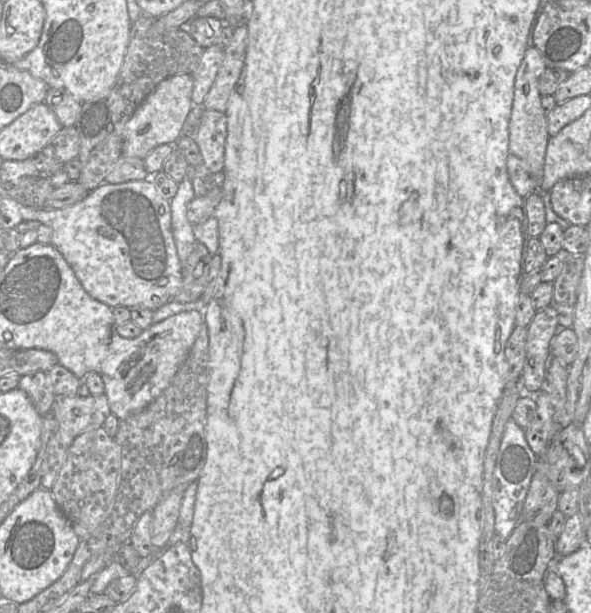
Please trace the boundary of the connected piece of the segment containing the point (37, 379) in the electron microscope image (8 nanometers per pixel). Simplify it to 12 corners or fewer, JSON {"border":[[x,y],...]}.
{"border":[[47,372],[22,376],[18,388],[42,417],[57,397]]}

